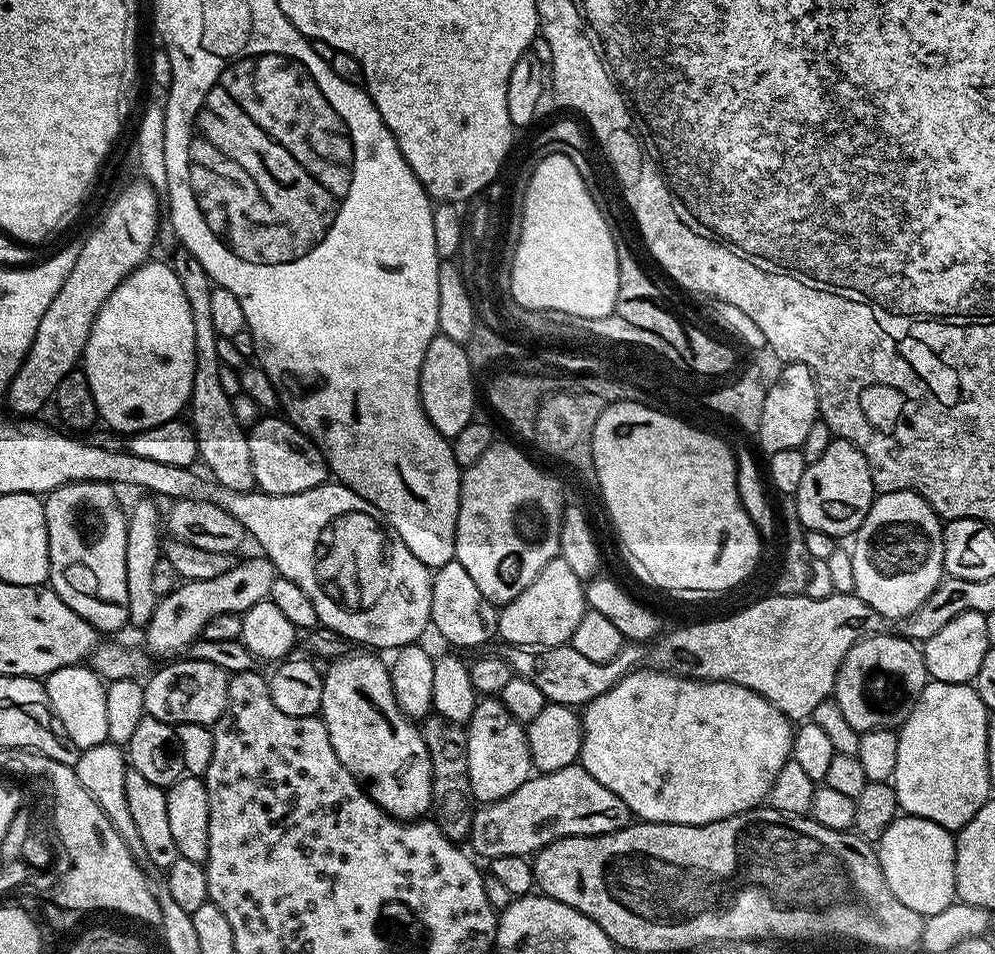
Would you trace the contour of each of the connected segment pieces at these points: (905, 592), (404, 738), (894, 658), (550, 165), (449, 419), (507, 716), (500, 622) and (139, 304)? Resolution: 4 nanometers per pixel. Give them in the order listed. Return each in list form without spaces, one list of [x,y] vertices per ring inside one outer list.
[[[916,492],[879,493],[852,542],[854,595],[862,598],[885,621],[899,622],[913,616],[946,575],[944,524]]]
[[[352,651],[356,652],[333,659],[323,673],[319,715],[330,734],[330,746],[382,811],[405,822],[427,817],[433,807],[432,774],[421,729],[398,706],[389,665],[371,651]]]
[[[877,634],[858,640],[843,659],[836,675],[833,697],[857,732],[894,728],[902,724],[929,680],[923,651],[899,635]]]
[[[554,153],[549,156],[541,156],[531,165],[532,173],[530,174],[528,185],[525,188],[524,205],[522,206],[522,230],[518,238],[516,253],[513,255],[513,270],[510,274],[510,290],[514,302],[519,306],[528,308],[531,311],[554,311],[562,310],[565,314],[577,315],[578,318],[586,319],[606,319],[616,311],[618,302],[618,243],[617,237],[612,237],[612,228],[608,225],[608,220],[604,217],[602,209],[596,205],[596,200],[592,197],[590,184],[583,180],[578,172],[577,166],[564,153]]]
[[[438,334],[432,339],[430,346],[426,346],[420,367],[420,401],[434,430],[444,436],[457,436],[474,419],[472,411],[476,408],[476,380],[472,375],[474,369],[467,358],[464,344]]]
[[[484,698],[477,703],[466,731],[473,801],[485,805],[506,798],[533,775],[525,725],[514,719],[510,710],[506,710],[506,706],[498,698]]]
[[[554,559],[542,566],[542,574],[518,594],[509,604],[499,609],[496,630],[505,645],[519,644],[521,648],[553,648],[567,644],[572,639],[578,622],[586,610],[584,599],[585,581],[570,570],[565,560]]]
[[[157,258],[149,259],[141,268],[136,268],[128,277],[118,285],[114,290],[114,294],[110,294],[110,298],[106,298],[106,302],[102,306],[102,310],[98,310],[96,321],[92,327],[90,338],[84,347],[84,355],[82,357],[82,371],[86,374],[86,378],[90,382],[90,390],[94,394],[94,402],[96,403],[96,411],[99,419],[109,429],[115,429],[120,434],[135,434],[153,428],[159,424],[165,424],[168,420],[175,420],[181,415],[180,411],[185,411],[186,405],[192,398],[192,383],[194,382],[194,330],[192,329],[192,315],[190,314],[190,302],[186,302],[186,293],[182,291],[182,282],[178,282],[178,274],[174,274],[171,263],[164,264]]]

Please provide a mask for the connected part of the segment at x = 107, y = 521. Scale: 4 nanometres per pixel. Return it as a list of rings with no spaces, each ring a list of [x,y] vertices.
[[[74,482],[47,493],[44,500],[50,587],[74,614],[86,618],[100,634],[116,632],[128,624],[128,518],[125,509],[120,509],[116,492],[113,485],[102,482]]]

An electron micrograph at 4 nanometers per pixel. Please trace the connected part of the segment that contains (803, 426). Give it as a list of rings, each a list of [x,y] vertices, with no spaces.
[[[785,363],[781,368],[784,369],[777,374],[776,381],[767,385],[762,402],[758,439],[768,454],[803,446],[806,434],[810,434],[810,426],[814,426],[820,410],[816,397],[815,374],[804,364]]]

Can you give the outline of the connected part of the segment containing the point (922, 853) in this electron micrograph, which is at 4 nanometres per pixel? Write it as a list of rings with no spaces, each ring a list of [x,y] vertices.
[[[897,815],[878,841],[878,855],[894,898],[898,898],[902,906],[910,906],[919,916],[927,918],[938,914],[938,910],[946,910],[946,906],[956,900],[956,842],[947,828],[926,818]]]

